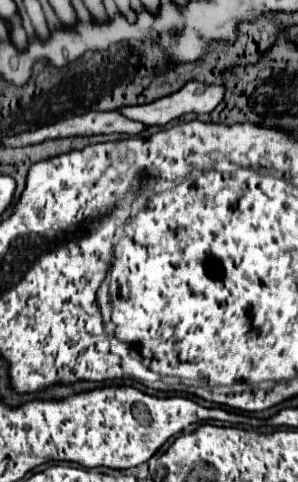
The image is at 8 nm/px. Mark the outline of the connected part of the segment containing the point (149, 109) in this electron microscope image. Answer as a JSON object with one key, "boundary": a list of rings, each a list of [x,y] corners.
{"boundary":[[[187,82],[175,94],[163,96],[163,98],[149,102],[149,104],[123,108],[119,112],[131,120],[143,122],[145,126],[153,126],[153,124],[165,126],[183,114],[213,112],[217,108],[217,104],[223,100],[225,90],[227,90],[225,86]]]}

